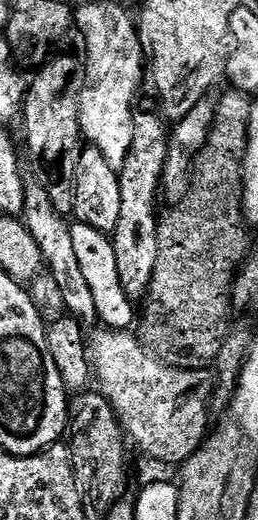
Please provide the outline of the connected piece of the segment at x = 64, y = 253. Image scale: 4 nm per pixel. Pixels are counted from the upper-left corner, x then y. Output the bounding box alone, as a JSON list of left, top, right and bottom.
[22,181,96,320]

